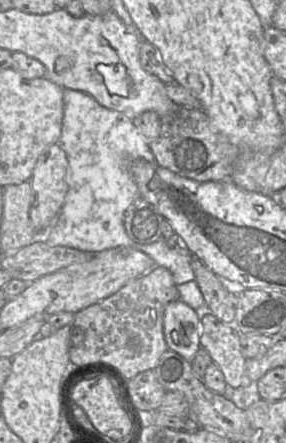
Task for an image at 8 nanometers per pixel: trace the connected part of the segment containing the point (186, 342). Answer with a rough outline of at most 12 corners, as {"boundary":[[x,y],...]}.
{"boundary":[[181,299],[164,312],[168,350],[190,362],[201,348],[201,313]]}

